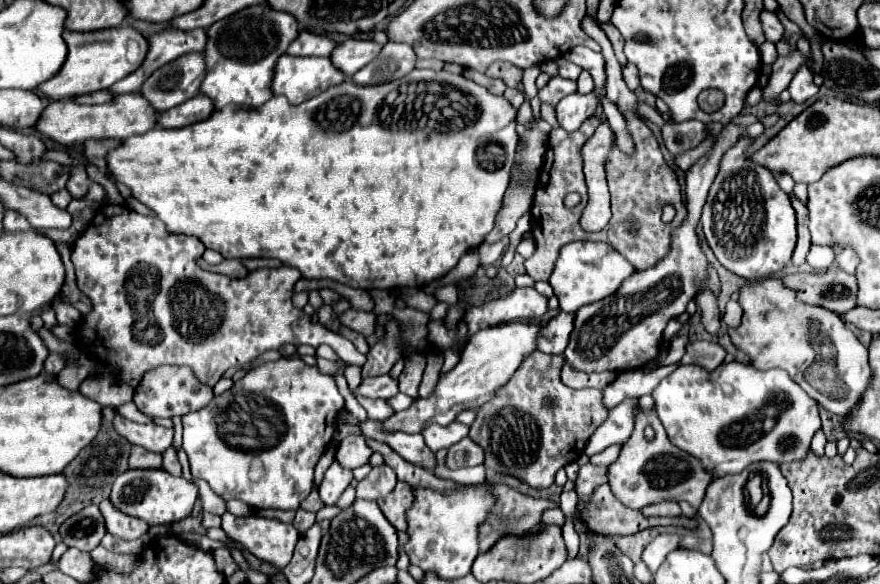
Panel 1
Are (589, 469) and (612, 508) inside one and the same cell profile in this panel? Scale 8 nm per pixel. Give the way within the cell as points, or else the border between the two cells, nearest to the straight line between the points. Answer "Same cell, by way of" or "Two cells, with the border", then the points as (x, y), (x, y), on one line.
Two cells, with the border (578, 505), (589, 505), (591, 503), (591, 498), (593, 498), (594, 496), (595, 490), (599, 486), (609, 483)

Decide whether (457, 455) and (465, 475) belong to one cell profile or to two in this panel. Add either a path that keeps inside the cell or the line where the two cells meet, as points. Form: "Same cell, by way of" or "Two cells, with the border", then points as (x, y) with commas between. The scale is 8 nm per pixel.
Two cells, with the border (444, 463), (444, 467), (447, 467), (449, 470), (458, 470), (464, 467), (469, 467), (470, 465), (482, 464)

